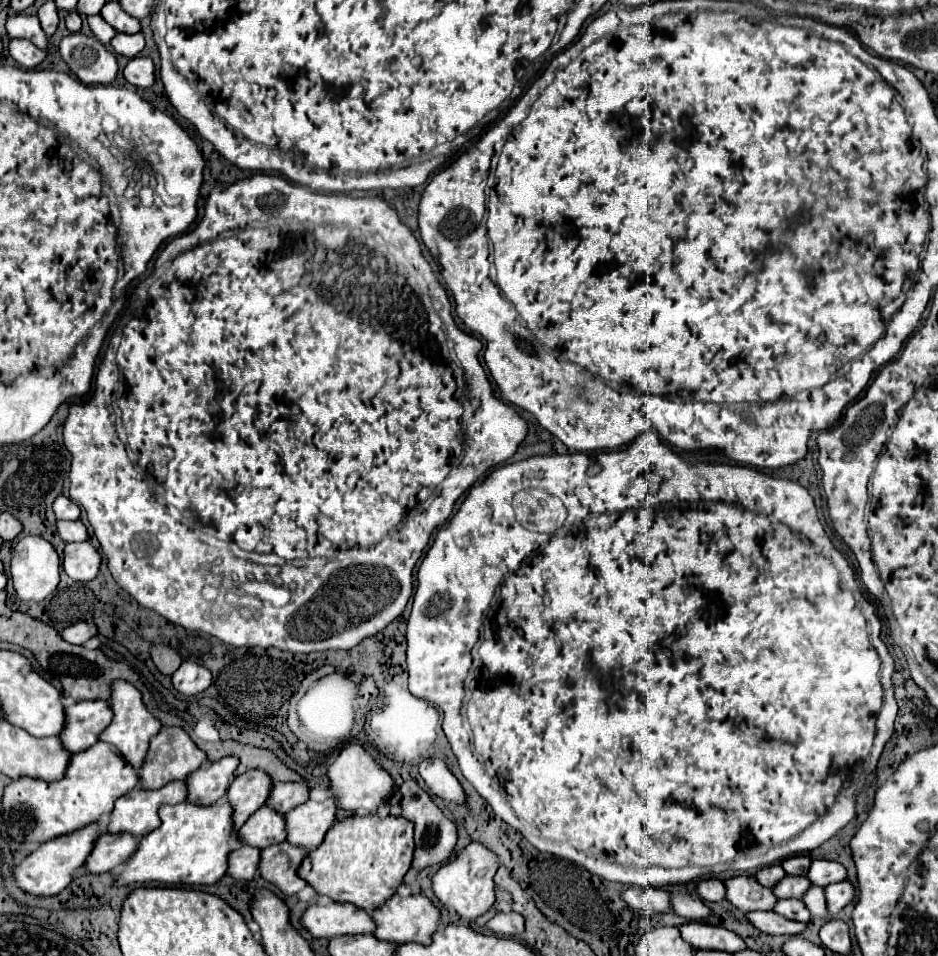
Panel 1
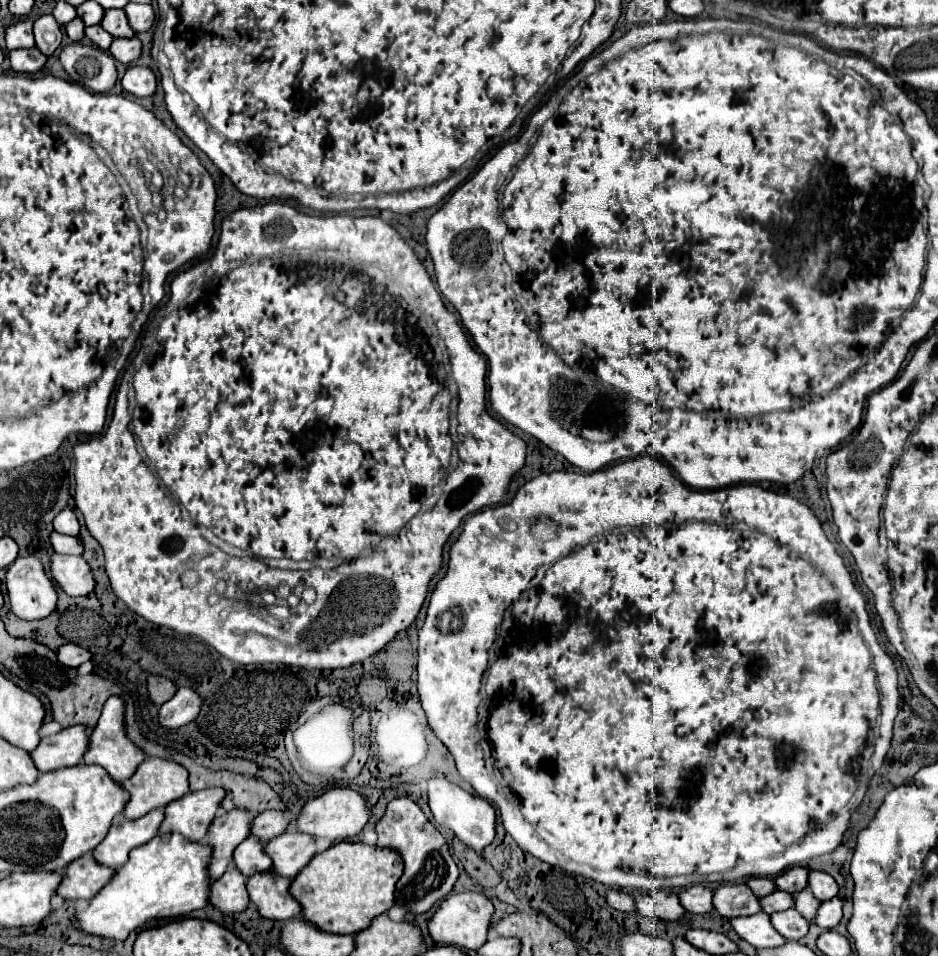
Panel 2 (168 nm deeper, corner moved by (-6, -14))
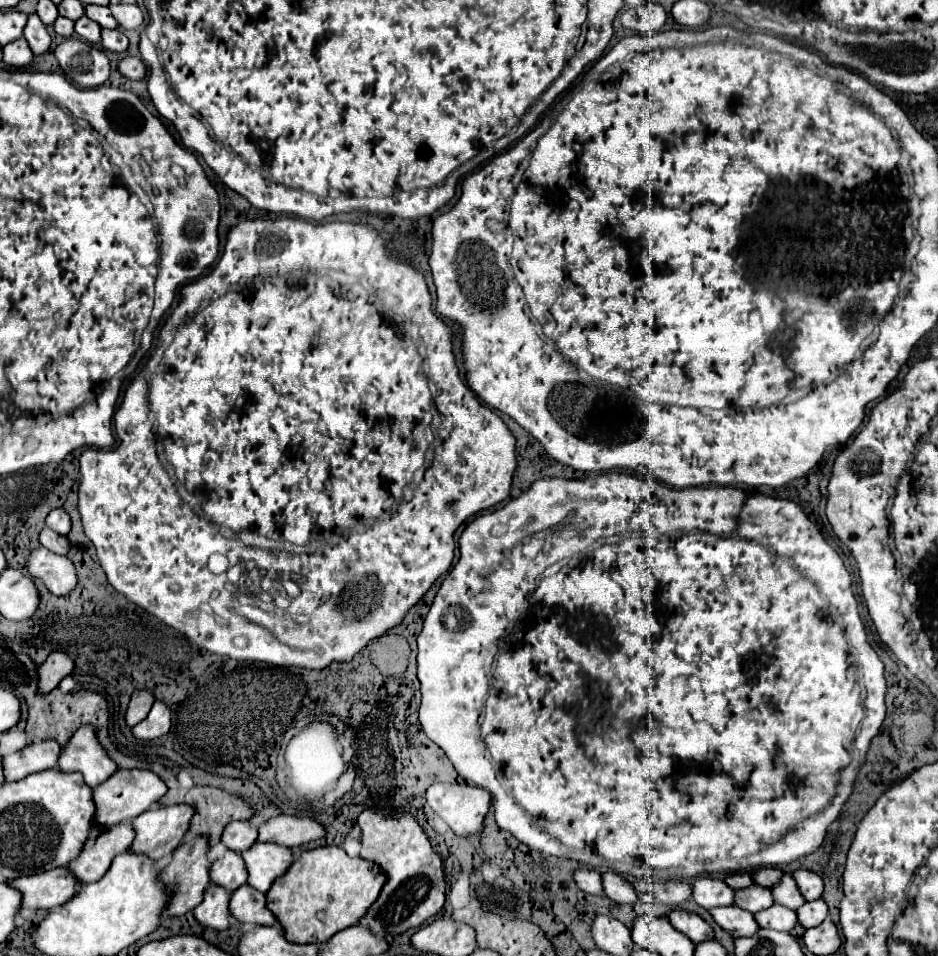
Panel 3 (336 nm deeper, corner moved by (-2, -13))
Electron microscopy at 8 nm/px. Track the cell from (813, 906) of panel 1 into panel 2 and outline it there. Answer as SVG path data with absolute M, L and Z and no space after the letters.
M804 888L804 890L800 890L800 892L794 892L792 896L794 896L794 908L796 908L808 922L812 922L814 914L816 914L816 910L818 910L818 906L820 906L820 902L812 896L810 888Z

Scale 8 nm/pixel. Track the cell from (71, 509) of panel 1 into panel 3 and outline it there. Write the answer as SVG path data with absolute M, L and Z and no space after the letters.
M54 509L54 511L46 517L46 525L48 525L52 531L60 533L60 535L68 535L68 533L70 533L70 527L72 527L70 515L68 515L64 509Z

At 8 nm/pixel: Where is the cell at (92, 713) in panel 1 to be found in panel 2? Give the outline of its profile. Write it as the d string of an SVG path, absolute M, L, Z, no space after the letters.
M70 726L60 730L58 734L42 738L38 748L32 750L30 756L40 772L50 772L80 764L86 748L88 748L86 726Z

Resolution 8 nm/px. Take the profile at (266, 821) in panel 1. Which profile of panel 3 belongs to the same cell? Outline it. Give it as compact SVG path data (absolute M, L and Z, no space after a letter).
M230 849L220 859L216 859L210 869L212 869L210 873L212 883L220 883L230 893L236 891L240 885L244 885L248 879L248 869L246 863L242 861L242 855Z

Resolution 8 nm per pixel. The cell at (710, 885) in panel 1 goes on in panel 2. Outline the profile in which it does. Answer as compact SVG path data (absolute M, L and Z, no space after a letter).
M690 886L678 894L678 900L686 912L708 914L714 910L712 890L706 886Z

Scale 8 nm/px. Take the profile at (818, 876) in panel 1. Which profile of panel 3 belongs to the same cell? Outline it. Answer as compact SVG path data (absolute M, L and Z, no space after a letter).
M796 869L792 873L794 881L798 883L798 889L800 893L808 899L808 901L814 901L814 899L820 899L822 893L824 893L824 883L822 883L822 877L816 875L814 871L808 871L808 869Z

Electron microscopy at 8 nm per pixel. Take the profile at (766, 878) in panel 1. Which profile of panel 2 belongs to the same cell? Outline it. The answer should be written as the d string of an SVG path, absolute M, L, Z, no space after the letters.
M750 878L746 884L748 884L748 888L752 888L752 892L756 896L766 896L766 894L776 890L776 886L770 878Z

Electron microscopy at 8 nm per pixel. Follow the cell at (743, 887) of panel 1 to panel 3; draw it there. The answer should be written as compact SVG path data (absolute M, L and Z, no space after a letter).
M700 877L692 883L692 889L692 899L704 909L734 905L734 889L728 887L720 877Z

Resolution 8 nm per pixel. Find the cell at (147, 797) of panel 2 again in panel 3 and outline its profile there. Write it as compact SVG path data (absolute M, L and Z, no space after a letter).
M120 769L116 771L108 781L104 781L100 787L94 789L94 803L96 803L96 823L112 827L122 821L132 821L136 815L152 809L152 803L158 803L164 793L168 791L168 785L148 769Z

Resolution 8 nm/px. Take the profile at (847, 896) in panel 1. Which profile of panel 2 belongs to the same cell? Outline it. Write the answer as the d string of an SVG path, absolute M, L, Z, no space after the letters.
M836 896L832 900L826 900L820 904L816 916L814 916L814 924L818 924L824 930L832 930L842 918L842 900Z

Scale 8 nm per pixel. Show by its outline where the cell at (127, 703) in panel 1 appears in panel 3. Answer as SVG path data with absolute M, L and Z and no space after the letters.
M82 725L72 735L68 745L62 749L58 767L62 771L80 771L92 789L118 771L116 761L110 759L92 725Z

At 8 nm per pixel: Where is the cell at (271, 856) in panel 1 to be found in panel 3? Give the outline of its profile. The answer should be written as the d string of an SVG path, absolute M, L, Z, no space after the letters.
M244 885L232 893L230 913L242 923L258 923L258 925L278 925L276 915L266 907L266 897L258 889Z

